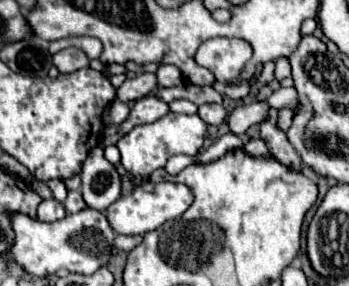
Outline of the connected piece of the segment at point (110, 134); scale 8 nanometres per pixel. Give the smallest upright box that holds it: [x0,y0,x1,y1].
[102,95,168,146]

